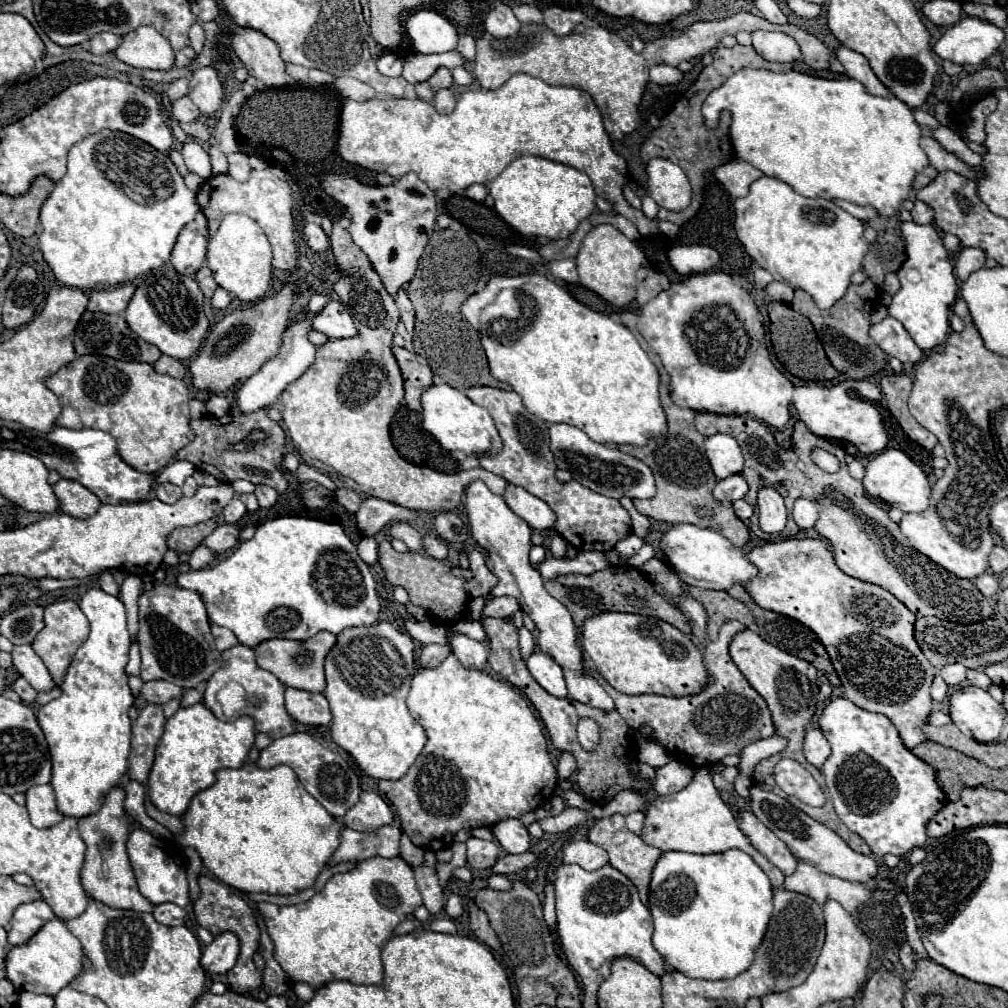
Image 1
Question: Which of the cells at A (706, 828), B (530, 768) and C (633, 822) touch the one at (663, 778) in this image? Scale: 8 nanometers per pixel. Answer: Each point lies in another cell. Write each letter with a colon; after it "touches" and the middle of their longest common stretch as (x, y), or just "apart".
A: touches (676, 792)
B: apart
C: apart

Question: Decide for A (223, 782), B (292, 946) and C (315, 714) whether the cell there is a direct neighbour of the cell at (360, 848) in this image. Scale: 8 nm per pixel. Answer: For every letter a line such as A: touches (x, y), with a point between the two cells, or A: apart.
A: touches (337, 847)
B: touches (378, 856)
C: apart

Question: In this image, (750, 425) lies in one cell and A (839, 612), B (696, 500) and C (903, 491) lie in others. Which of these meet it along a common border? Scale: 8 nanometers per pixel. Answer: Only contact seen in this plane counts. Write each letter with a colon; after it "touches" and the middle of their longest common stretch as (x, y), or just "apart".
A: touches (868, 582)
B: touches (695, 426)
C: touches (868, 494)

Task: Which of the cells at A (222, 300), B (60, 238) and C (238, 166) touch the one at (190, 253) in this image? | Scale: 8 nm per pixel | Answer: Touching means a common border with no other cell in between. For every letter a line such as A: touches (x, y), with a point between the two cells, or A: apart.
A: apart
B: touches (179, 233)
C: apart

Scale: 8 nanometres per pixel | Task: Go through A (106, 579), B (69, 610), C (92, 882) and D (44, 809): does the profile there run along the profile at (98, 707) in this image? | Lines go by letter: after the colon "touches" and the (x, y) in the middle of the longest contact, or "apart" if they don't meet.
A: touches (108, 592)
B: touches (80, 644)
C: touches (102, 803)
D: touches (55, 800)

